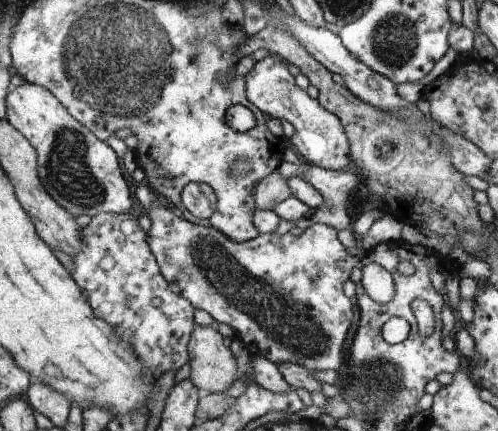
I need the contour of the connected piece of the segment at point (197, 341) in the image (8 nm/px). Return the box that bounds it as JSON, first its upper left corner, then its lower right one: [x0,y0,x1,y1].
[189,323,239,393]

